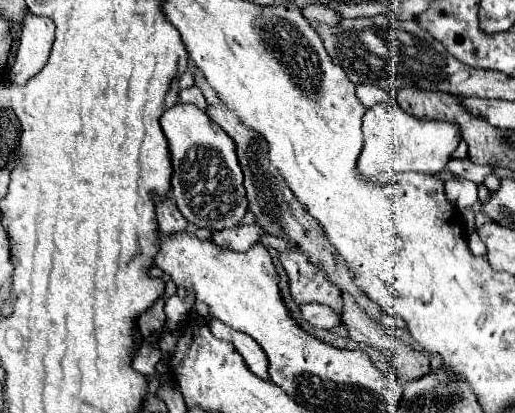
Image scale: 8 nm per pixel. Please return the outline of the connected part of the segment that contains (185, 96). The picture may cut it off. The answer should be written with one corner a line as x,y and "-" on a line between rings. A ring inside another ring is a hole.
197,87
183,89
183,91
179,93
179,101
181,101
181,103
193,103
193,105
197,105
199,109
205,109
205,99
203,99
203,95
201,95
201,91
199,91

